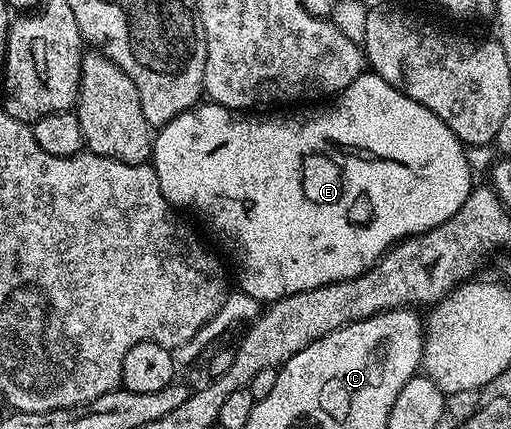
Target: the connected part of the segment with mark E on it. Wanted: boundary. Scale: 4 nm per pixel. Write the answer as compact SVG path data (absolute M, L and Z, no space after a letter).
M363 72L333 100L307 110L310 110L307 114L286 114L283 118L257 118L254 115L257 113L229 110L227 106L206 100L176 116L171 122L157 127L152 138L152 165L160 184L160 192L171 206L187 206L210 225L211 232L218 237L219 244L230 253L230 258L234 261L234 270L238 273L237 289L255 298L259 304L279 302L282 298L296 296L296 292L308 292L324 284L360 276L368 268L375 266L379 258L397 242L410 238L413 234L428 232L444 224L444 220L456 216L456 212L460 212L460 204L468 200L472 189L472 167L466 158L467 147L463 146L452 128L448 128L448 124L444 124L440 116L424 108L424 104L392 88L392 84L388 84L388 80L378 74Z

